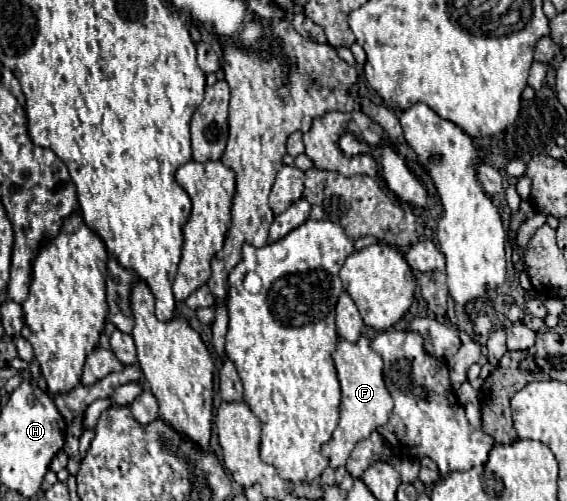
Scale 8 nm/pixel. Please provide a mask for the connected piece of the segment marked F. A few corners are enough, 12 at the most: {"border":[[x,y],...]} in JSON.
{"border":[[365,334],[339,338],[333,364],[341,420],[323,456],[331,468],[387,422],[383,358]]}

